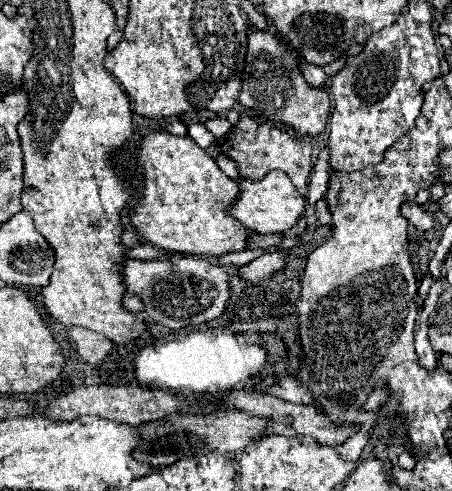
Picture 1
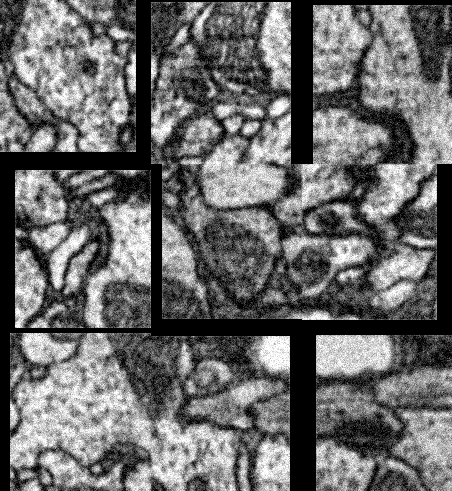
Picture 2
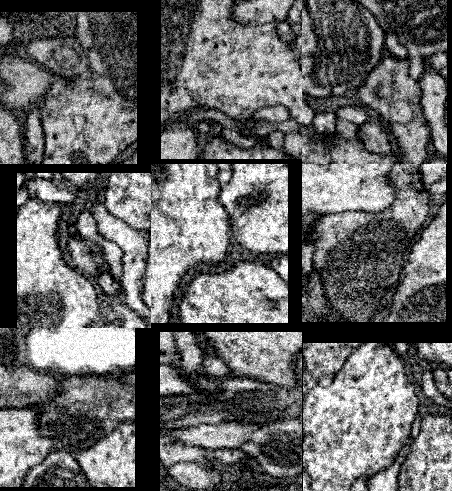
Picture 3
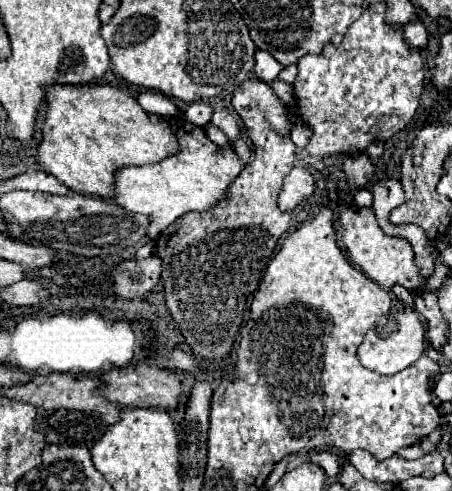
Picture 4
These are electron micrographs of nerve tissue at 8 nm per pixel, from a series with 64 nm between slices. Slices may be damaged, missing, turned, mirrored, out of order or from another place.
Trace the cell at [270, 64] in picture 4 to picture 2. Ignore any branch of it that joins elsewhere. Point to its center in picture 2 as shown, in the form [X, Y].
[183, 35]

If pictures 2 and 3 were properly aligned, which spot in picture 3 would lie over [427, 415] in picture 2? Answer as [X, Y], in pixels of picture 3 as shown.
[24, 413]

